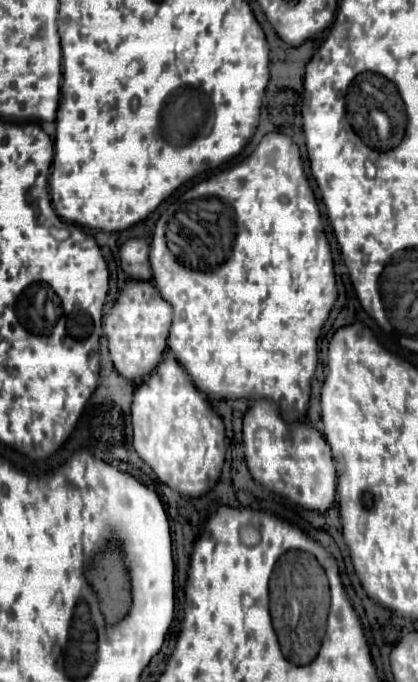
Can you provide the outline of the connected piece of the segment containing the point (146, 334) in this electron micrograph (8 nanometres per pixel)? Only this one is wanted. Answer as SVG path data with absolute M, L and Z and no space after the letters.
M127 280L109 314L103 318L103 334L109 340L111 360L127 380L143 380L161 362L171 326L171 306L159 298L151 280Z

